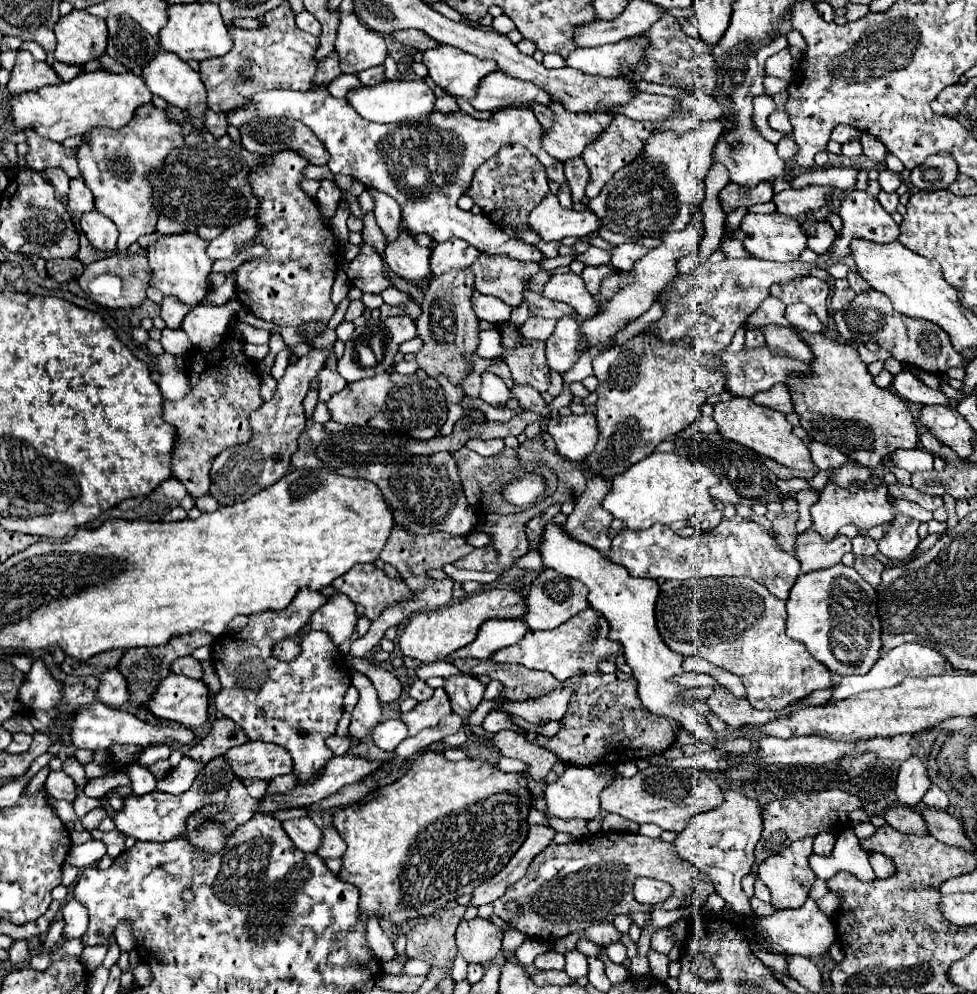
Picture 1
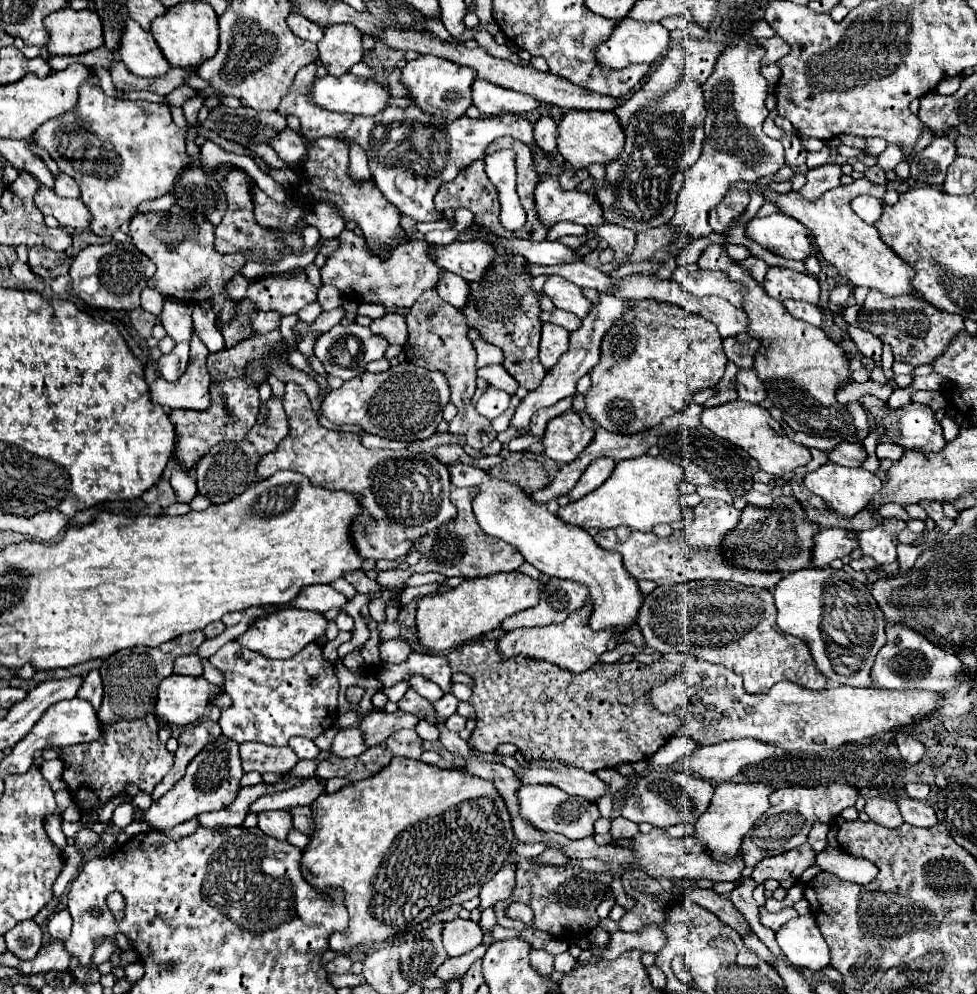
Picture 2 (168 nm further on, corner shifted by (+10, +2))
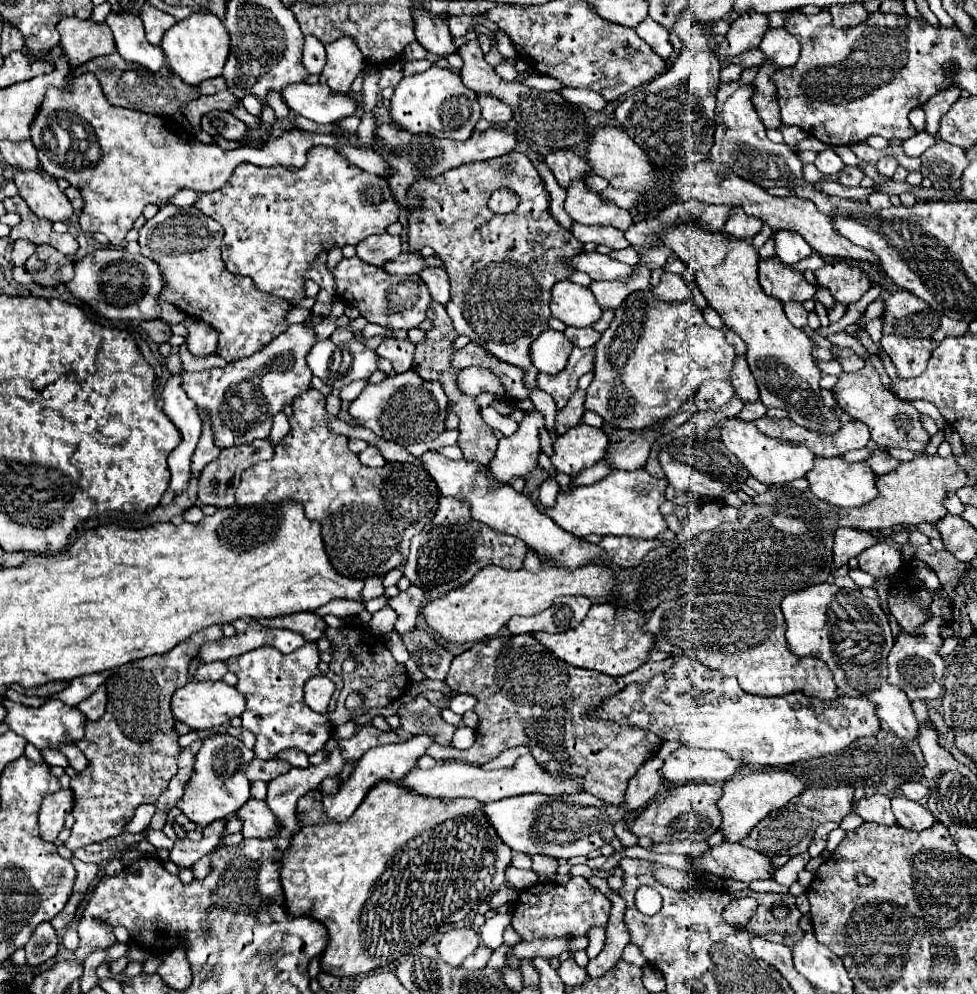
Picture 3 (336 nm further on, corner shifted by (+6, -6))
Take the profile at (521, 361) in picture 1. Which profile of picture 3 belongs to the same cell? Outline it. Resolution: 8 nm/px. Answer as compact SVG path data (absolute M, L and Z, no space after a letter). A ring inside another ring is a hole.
M511 152L483 162L471 162L469 166L453 168L445 176L437 176L433 180L421 178L415 186L411 186L411 194L417 194L419 198L423 198L423 202L417 212L409 212L407 244L412 252L420 252L423 246L431 246L443 258L443 268L447 270L451 282L451 300L447 302L447 314L453 320L455 330L459 334L469 336L471 342L485 346L499 360L519 366L525 372L525 386L531 390L529 398L535 408L545 414L545 428L553 430L557 406L553 398L537 386L539 370L533 366L529 350L537 336L549 328L547 322L551 318L549 302L553 284L565 280L571 274L569 266L561 266L561 258L579 254L583 244L577 242L577 238L573 238L569 230L561 228L553 220L553 216L549 214L551 196L545 188L545 182L541 180L533 162L521 152ZM507 162L513 166L511 176L505 176L501 172ZM499 188L509 188L519 196L517 210L509 214L495 214L487 208L489 196Z

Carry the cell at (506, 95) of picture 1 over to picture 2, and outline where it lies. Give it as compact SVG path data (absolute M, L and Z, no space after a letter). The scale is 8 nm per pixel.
M481 78L473 82L473 104L479 108L483 116L495 116L505 112L525 114L539 106L539 102L533 96L501 88Z

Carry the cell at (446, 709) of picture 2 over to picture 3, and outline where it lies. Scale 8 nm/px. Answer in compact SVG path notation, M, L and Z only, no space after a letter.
M457 694L457 696L451 700L449 708L451 708L455 714L465 714L467 710L473 710L475 702L477 702L477 700L475 700L473 696L469 696L469 694Z

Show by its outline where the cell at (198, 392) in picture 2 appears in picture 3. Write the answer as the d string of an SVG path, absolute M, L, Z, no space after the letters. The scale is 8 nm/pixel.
M197 408L199 418L203 422L203 432L201 432L201 440L193 452L191 458L191 472L197 476L211 460L215 460L219 456L219 448L215 446L215 438L213 438L213 430L211 430L211 420L207 418L207 412L203 412L201 408Z

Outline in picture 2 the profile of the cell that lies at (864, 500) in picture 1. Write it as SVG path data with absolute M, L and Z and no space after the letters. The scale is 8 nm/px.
M827 462L821 468L817 468L815 472L805 474L803 482L805 482L805 488L809 492L823 496L827 500L829 508L843 514L843 516L853 516L853 514L865 510L871 496L881 490L879 476L875 476L875 474L863 470L863 468L847 468L847 466L839 466L835 462Z

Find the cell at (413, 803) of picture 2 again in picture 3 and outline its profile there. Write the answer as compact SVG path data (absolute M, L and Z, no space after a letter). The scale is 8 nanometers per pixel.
M381 780L381 782L377 782L377 786L373 786L367 792L361 806L355 810L355 814L349 820L345 820L345 822L325 820L315 826L303 826L291 838L291 846L285 852L285 858L283 858L285 864L281 870L283 892L287 896L287 906L289 906L291 914L309 914L311 918L317 918L321 924L325 924L325 928L329 930L329 944L321 956L321 972L333 974L339 978L369 974L375 968L395 962L403 954L409 954L413 948L417 948L421 942L425 942L431 934L435 934L439 926L461 922L471 912L471 908L487 902L487 898L493 892L505 888L505 884L507 884L505 870L511 864L511 848L505 842L501 842L495 828L491 826L487 816L481 812L481 806L483 804L473 798L457 798L457 800L429 798L429 796L421 796L413 790L407 790L399 780L395 780L395 782Z

